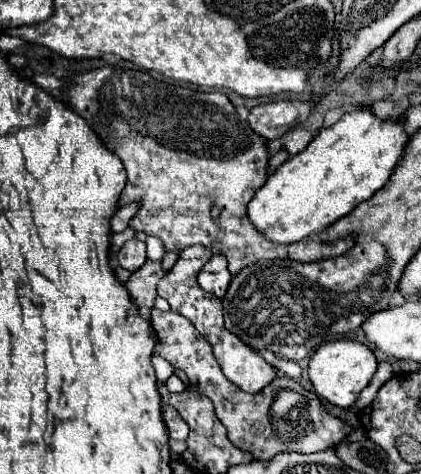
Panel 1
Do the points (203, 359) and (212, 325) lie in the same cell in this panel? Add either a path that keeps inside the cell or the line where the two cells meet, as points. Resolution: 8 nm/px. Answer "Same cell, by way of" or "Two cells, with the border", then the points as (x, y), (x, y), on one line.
Two cells, with the border (186, 318), (194, 324), (194, 328), (199, 330), (210, 343), (210, 346), (213, 348), (214, 358), (218, 361), (224, 376), (226, 376)

